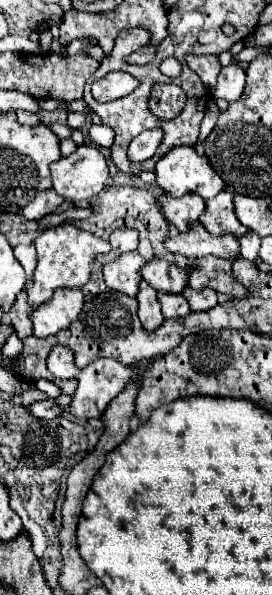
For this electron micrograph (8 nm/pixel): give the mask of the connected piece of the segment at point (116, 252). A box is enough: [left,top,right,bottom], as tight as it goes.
[100,228,138,264]

